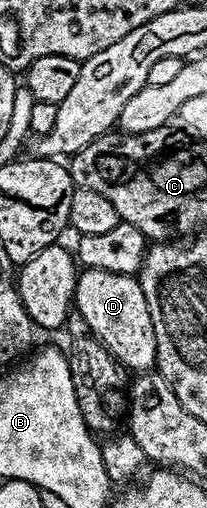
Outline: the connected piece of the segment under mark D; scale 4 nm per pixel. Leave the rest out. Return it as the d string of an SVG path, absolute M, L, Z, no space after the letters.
M83 267L78 274L78 285L74 291L73 307L88 322L90 331L99 342L111 353L119 365L127 364L134 370L150 370L156 364L156 334L152 330L152 318L144 290L133 275L109 272L106 269Z

